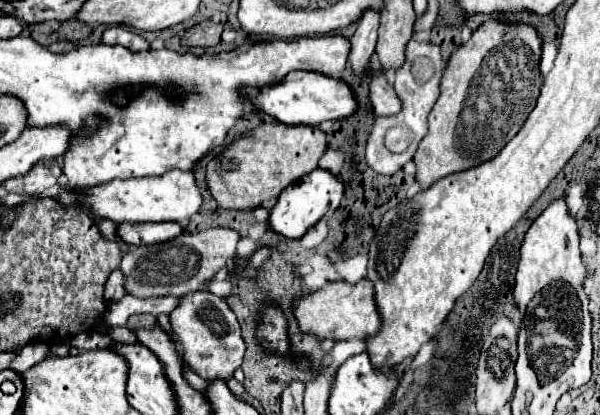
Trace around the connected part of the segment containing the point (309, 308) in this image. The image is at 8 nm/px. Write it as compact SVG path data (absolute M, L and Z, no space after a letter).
M362 279L354 285L344 281L326 283L324 289L310 293L304 299L294 301L294 315L304 333L312 333L320 339L344 341L344 339L368 339L376 335L382 327L382 317L376 305L376 291L372 289L372 281Z

